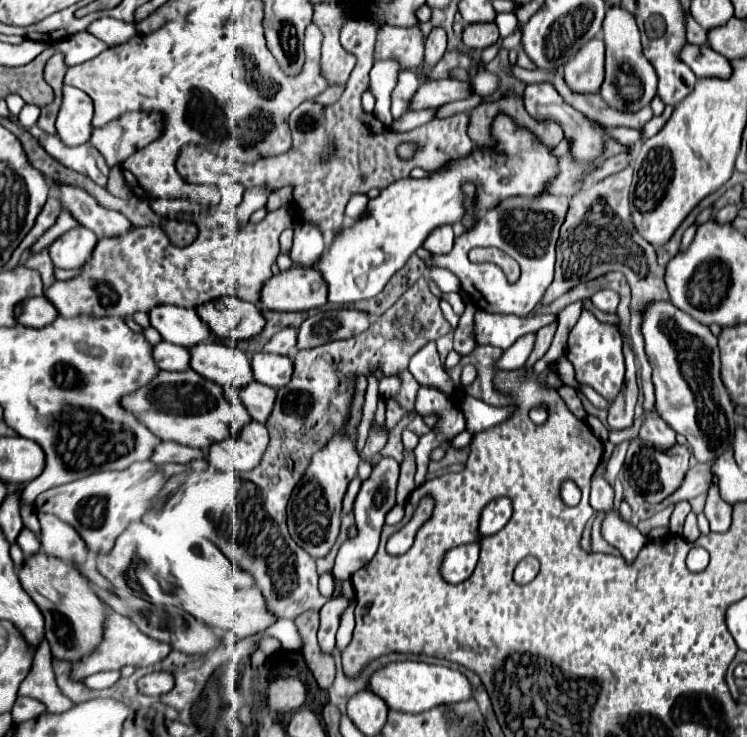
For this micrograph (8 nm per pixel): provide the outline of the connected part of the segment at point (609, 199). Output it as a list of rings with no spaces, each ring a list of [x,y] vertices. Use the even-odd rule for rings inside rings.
[[[627,167],[619,173],[613,173],[609,177],[605,177],[603,181],[591,185],[591,187],[583,187],[569,205],[569,213],[567,219],[561,227],[561,239],[557,241],[557,265],[555,265],[555,279],[549,285],[543,303],[551,303],[553,299],[557,299],[559,295],[563,295],[565,291],[569,291],[571,287],[591,281],[603,273],[609,271],[621,271],[631,289],[633,289],[633,303],[631,303],[631,341],[633,341],[633,349],[637,353],[637,359],[641,363],[641,379],[643,379],[643,395],[645,395],[645,403],[643,409],[645,413],[649,413],[643,421],[643,427],[639,431],[639,439],[659,447],[659,449],[669,449],[675,445],[675,431],[657,415],[653,415],[653,383],[651,383],[651,365],[645,357],[643,351],[643,339],[639,333],[639,305],[641,303],[651,303],[651,301],[661,301],[661,299],[669,299],[667,295],[667,287],[663,281],[665,269],[657,263],[657,253],[655,247],[649,245],[645,239],[641,239],[641,235],[637,233],[637,229],[633,227],[633,219],[631,219],[631,211],[629,211],[629,185],[631,185],[631,175],[633,169]]]

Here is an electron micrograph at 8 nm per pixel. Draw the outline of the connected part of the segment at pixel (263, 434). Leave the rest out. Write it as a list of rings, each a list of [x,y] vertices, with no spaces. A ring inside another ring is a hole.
[[[249,423],[239,437],[215,443],[207,451],[207,461],[215,469],[253,471],[261,463],[269,445],[269,431],[263,423]],[[221,447],[221,449],[217,449]]]

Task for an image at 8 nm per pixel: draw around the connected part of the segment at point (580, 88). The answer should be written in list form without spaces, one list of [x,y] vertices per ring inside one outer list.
[[[591,39],[579,49],[573,61],[565,65],[563,79],[573,93],[599,93],[605,77],[605,45],[603,41]]]

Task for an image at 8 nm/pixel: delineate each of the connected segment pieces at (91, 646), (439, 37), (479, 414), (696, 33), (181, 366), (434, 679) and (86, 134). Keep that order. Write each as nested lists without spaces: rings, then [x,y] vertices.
[[[37,553],[33,557],[27,557],[23,569],[19,571],[19,579],[23,589],[31,595],[31,599],[45,615],[45,637],[55,659],[77,663],[99,647],[107,621],[107,605],[91,587],[89,579],[73,563]]]
[[[433,29],[427,43],[425,43],[425,63],[423,63],[423,73],[427,75],[429,71],[433,71],[433,67],[441,61],[443,53],[447,49],[447,35],[441,29]]]
[[[465,395],[462,405],[462,412],[467,419],[467,431],[471,435],[505,423],[515,411],[517,411],[517,407],[511,407],[511,405],[509,407],[493,407],[493,405],[487,405],[470,395]]]
[[[689,15],[689,27],[687,27],[687,39],[691,45],[707,45],[707,31],[699,27],[699,23]]]
[[[161,341],[153,347],[153,357],[157,365],[165,371],[187,371],[191,369],[191,353],[185,347],[177,347],[173,343]]]
[[[421,661],[389,663],[385,669],[373,673],[371,689],[379,697],[383,697],[391,709],[411,715],[425,713],[437,705],[449,705],[449,703],[461,703],[473,699],[471,681],[463,673],[455,669],[447,669],[443,665],[429,665]]]
[[[63,87],[63,105],[57,117],[57,135],[69,147],[83,145],[91,137],[91,117],[93,117],[93,101],[77,87]]]

